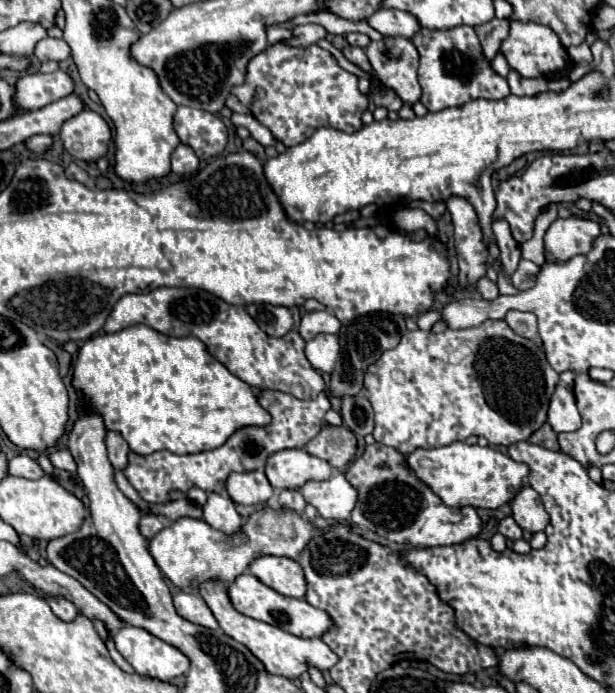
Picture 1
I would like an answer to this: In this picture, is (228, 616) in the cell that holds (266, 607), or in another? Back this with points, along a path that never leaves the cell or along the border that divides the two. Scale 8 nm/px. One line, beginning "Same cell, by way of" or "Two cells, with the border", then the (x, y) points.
Two cells, with the border (229, 584), (228, 593), (232, 600), (232, 605), (242, 615), (278, 626), (280, 629), (296, 637), (303, 637), (304, 639), (322, 638)

